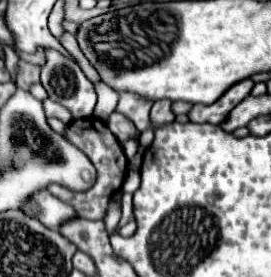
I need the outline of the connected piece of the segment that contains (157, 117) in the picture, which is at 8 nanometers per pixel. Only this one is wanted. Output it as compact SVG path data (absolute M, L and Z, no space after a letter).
M166 98L160 100L160 102L154 102L152 114L150 114L150 118L152 118L154 124L168 124L168 122L174 120L174 114L172 114L172 110L170 110L170 104L172 104L172 102L168 102Z

